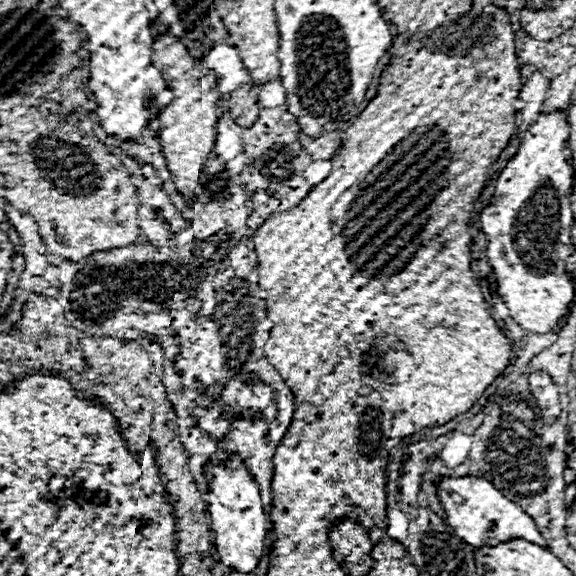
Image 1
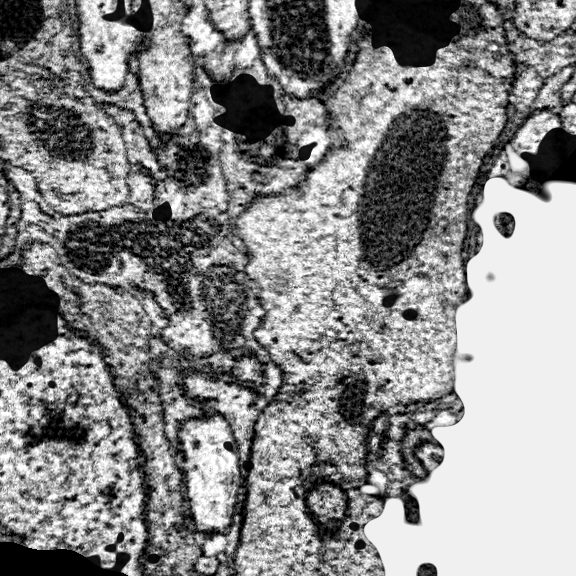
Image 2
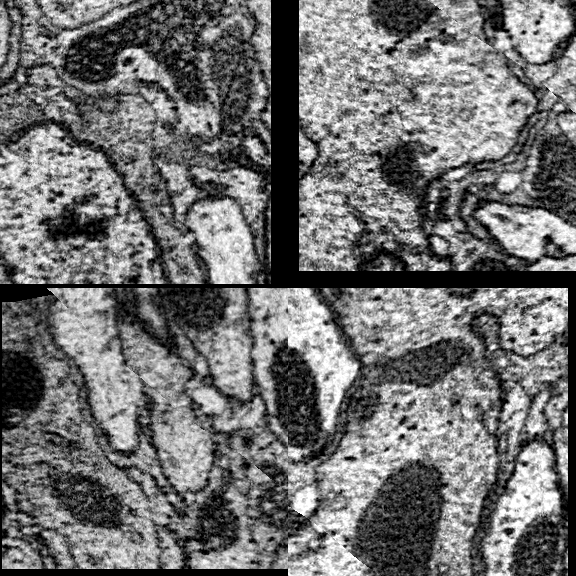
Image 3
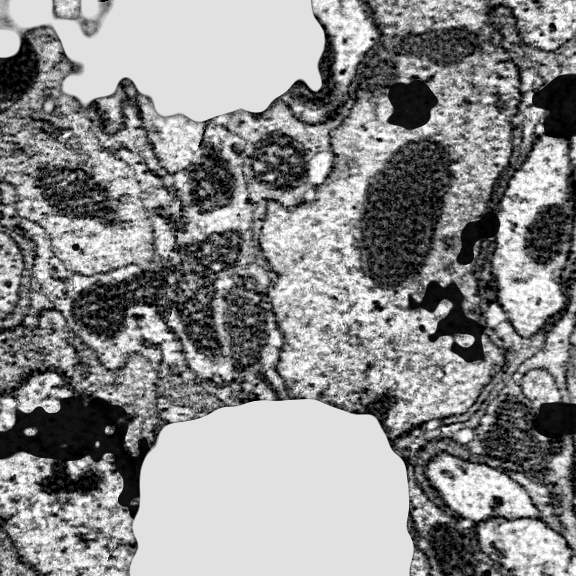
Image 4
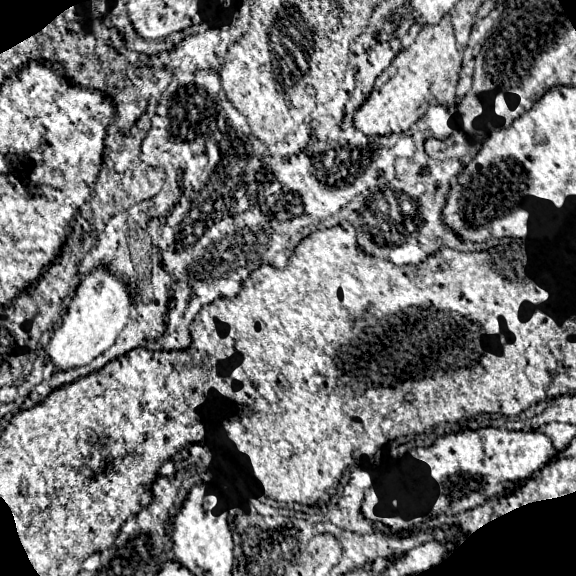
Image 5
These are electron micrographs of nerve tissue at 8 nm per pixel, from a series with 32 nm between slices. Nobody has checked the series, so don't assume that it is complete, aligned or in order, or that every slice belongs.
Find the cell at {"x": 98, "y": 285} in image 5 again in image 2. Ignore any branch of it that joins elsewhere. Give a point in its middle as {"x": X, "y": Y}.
{"x": 212, "y": 465}

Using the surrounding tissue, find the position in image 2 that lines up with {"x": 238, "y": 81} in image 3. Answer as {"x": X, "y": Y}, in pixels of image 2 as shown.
{"x": 232, "y": 305}

